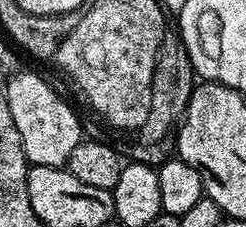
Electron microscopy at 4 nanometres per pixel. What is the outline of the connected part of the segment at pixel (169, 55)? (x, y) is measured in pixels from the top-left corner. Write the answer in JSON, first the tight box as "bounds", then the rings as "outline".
{"bounds":[130,33,196,168],"outline":[[[178,33],[164,34],[157,53],[151,86],[151,90],[155,92],[155,111],[149,109],[149,117],[145,117],[145,125],[137,129],[139,143],[132,145],[130,156],[134,162],[158,168],[160,163],[167,162],[176,154],[179,124],[183,121],[183,114],[187,112],[196,85],[195,66],[191,64],[187,46],[183,43],[183,36]]]}

